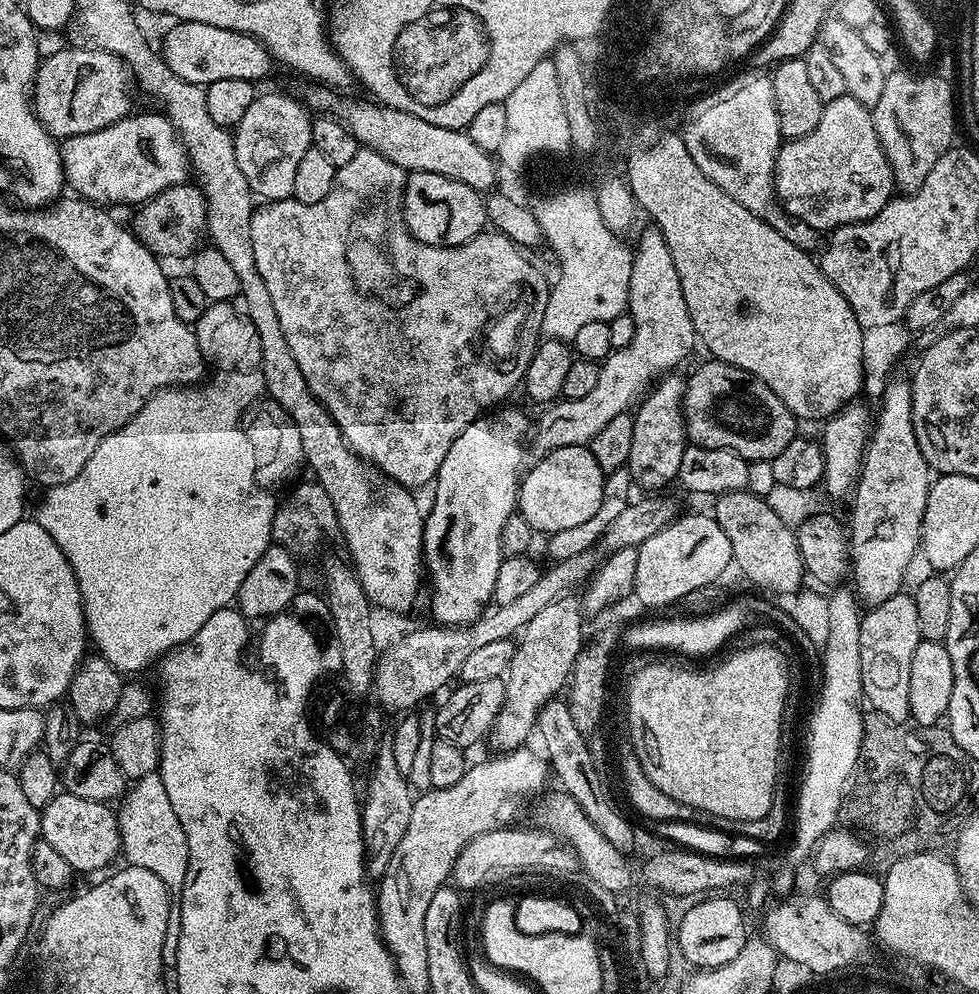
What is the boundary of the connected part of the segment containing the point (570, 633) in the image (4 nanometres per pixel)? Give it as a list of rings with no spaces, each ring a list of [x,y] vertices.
[[[569,594],[544,607],[537,616],[530,618],[528,625],[519,633],[516,653],[503,677],[504,705],[486,737],[487,743],[492,743],[497,753],[513,752],[516,748],[525,747],[529,743],[528,735],[533,735],[536,719],[544,703],[561,695],[567,675],[574,668],[585,639],[580,618],[581,601]]]

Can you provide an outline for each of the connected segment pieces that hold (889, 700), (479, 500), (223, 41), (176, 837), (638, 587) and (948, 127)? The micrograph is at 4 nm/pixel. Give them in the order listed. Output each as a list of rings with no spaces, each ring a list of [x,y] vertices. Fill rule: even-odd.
[[[901,590],[886,598],[886,602],[871,605],[860,618],[860,653],[862,654],[863,699],[873,713],[885,716],[893,724],[904,724],[910,717],[910,665],[914,659],[914,650],[921,642],[918,630],[918,606],[914,606],[914,595]]]
[[[501,407],[491,414],[479,416],[477,420],[470,422],[470,426],[466,426],[466,430],[462,430],[462,434],[458,434],[458,438],[454,438],[450,450],[446,450],[446,458],[442,458],[442,466],[438,466],[438,474],[434,481],[436,497],[432,500],[432,509],[429,510],[428,508],[424,517],[423,567],[426,569],[427,583],[432,583],[432,616],[436,619],[433,621],[440,626],[465,626],[470,624],[473,620],[477,620],[480,616],[484,615],[492,600],[494,578],[498,578],[498,566],[502,559],[502,553],[500,551],[502,526],[506,526],[506,518],[513,516],[518,508],[522,469],[525,467],[524,452],[526,456],[526,437],[530,432],[530,420],[528,424],[527,414],[520,408],[508,407]]]
[[[176,22],[164,36],[162,55],[170,70],[186,82],[207,86],[222,78],[242,78],[253,82],[274,67],[272,55],[254,38],[238,34],[238,30],[222,30],[219,26],[206,26],[206,22]]]
[[[153,772],[135,781],[123,802],[122,808],[117,811],[123,857],[128,864],[140,866],[158,875],[165,883],[168,897],[171,898],[166,937],[162,944],[162,964],[164,972],[172,974],[177,968],[178,941],[182,934],[181,892],[189,862],[185,830],[170,805],[170,798],[166,795],[159,773]]]
[[[711,515],[683,516],[673,520],[662,530],[658,530],[658,534],[646,538],[646,542],[642,542],[637,547],[638,564],[635,567],[633,591],[638,594],[640,601],[645,602],[648,610],[664,608],[667,604],[672,604],[675,600],[680,600],[683,596],[688,596],[691,592],[714,583],[727,568],[733,567],[730,538],[722,534],[722,526],[718,526],[715,518]]]
[[[889,71],[886,75],[886,86],[870,111],[878,142],[890,162],[895,187],[904,194],[916,192],[918,186],[926,182],[926,174],[934,170],[934,162],[938,162],[938,158],[942,158],[942,154],[946,154],[953,147],[952,135],[956,130],[958,132],[958,105],[954,99],[953,85],[948,85],[940,76],[911,76],[908,72]]]

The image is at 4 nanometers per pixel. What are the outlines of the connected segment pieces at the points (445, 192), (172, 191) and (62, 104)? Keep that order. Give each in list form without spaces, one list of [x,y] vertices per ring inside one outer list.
[[[411,173],[404,181],[404,225],[408,233],[423,244],[439,244],[441,248],[456,248],[467,244],[481,235],[480,227],[486,224],[486,204],[481,193],[457,180],[446,178],[442,174]]]
[[[185,182],[162,190],[152,200],[139,205],[130,221],[130,227],[138,239],[158,258],[187,256],[201,247],[208,226],[208,203],[195,183]]]
[[[60,48],[43,57],[40,68],[36,71],[36,80],[32,83],[32,106],[36,116],[44,123],[44,128],[54,138],[67,138],[78,134],[90,134],[102,130],[133,111],[132,92],[134,81],[132,73],[118,57],[101,48]]]

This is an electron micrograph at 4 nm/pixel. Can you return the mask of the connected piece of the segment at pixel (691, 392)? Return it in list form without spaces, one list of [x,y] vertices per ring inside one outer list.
[[[715,358],[705,361],[705,364],[700,364],[693,370],[692,377],[689,375],[684,385],[682,411],[687,439],[698,446],[734,450],[749,462],[772,461],[778,454],[782,454],[782,450],[786,450],[786,446],[790,446],[790,442],[798,435],[798,421],[786,402],[782,402],[782,398],[778,398],[778,394],[774,394],[774,390],[770,390],[770,386],[766,386],[766,382],[762,382],[754,374]]]

